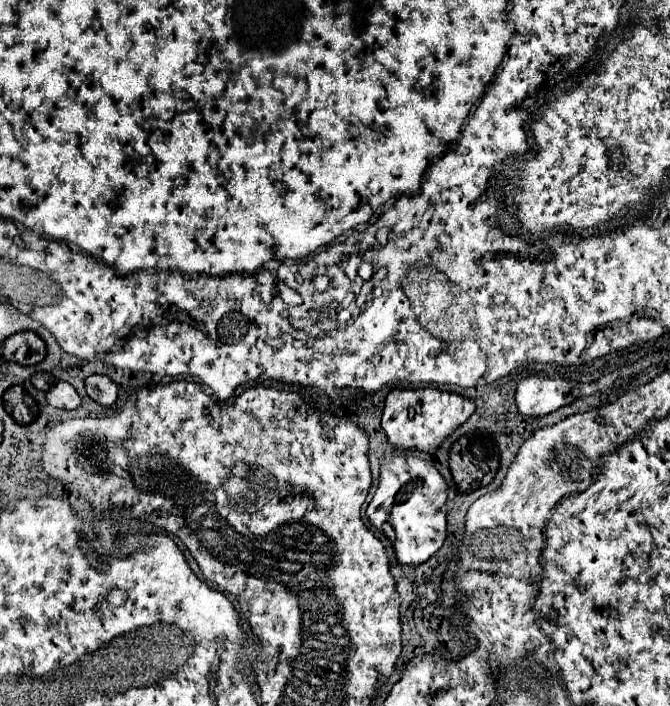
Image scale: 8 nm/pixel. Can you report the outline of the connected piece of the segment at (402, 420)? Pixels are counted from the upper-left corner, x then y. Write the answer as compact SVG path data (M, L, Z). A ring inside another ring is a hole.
M430 387L422 389L392 389L386 395L386 407L382 415L382 429L388 435L388 441L398 449L420 449L424 453L434 455L440 443L458 429L472 413L476 405L472 399L460 397L456 393L438 391ZM412 407L412 419L410 419Z

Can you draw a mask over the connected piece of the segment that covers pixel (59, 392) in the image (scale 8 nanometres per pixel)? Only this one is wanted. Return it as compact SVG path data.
M64 381L54 383L46 391L46 401L48 401L48 405L60 407L60 409L76 409L76 407L82 405L82 399L76 393L76 389L70 383L64 383Z

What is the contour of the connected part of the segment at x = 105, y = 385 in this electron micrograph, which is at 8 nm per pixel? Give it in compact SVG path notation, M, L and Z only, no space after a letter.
M88 375L84 379L84 385L88 397L104 407L110 407L118 397L118 387L106 375Z

